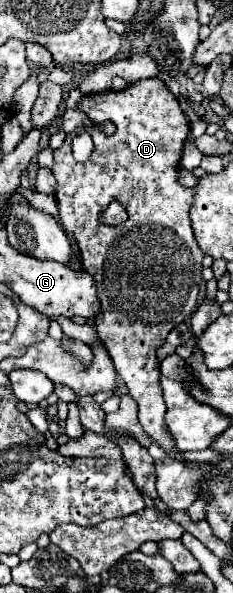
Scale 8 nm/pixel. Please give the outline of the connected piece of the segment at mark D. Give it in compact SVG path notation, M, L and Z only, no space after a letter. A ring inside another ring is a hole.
M143 79L131 83L127 89L115 93L97 93L87 95L79 109L87 113L91 125L81 129L93 139L93 153L85 163L77 163L71 153L71 141L75 133L67 135L65 143L55 149L53 173L57 179L55 199L61 211L61 225L65 233L71 233L81 257L81 269L95 279L97 297L101 303L101 313L95 317L95 329L99 339L103 341L107 353L111 355L119 377L125 381L129 395L139 405L139 423L151 435L155 443L159 443L167 451L177 451L175 443L171 443L171 435L167 435L167 427L163 427L165 403L159 387L159 365L157 365L157 349L165 343L165 337L173 327L183 323L197 305L199 285L201 285L201 261L203 251L195 243L191 231L191 189L177 183L177 165L183 149L183 141L189 135L189 125L177 97L169 93L163 81L159 79ZM101 123L113 123L115 133L105 135L101 131ZM111 201L117 201L127 211L127 221L119 225L101 223L101 213L109 207Z

